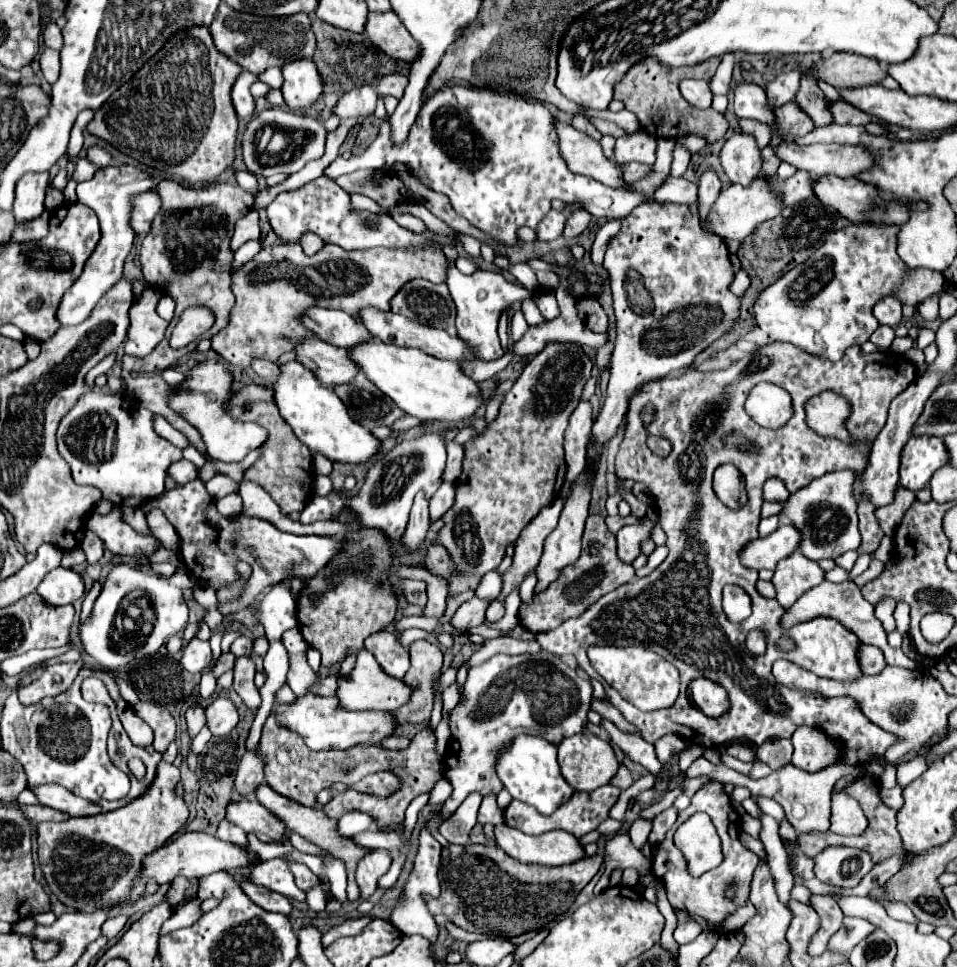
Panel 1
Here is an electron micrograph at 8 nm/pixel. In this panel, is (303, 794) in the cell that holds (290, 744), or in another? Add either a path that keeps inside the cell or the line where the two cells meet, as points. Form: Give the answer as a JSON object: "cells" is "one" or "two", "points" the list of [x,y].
{"cells":"one","points":[[297,769]]}

